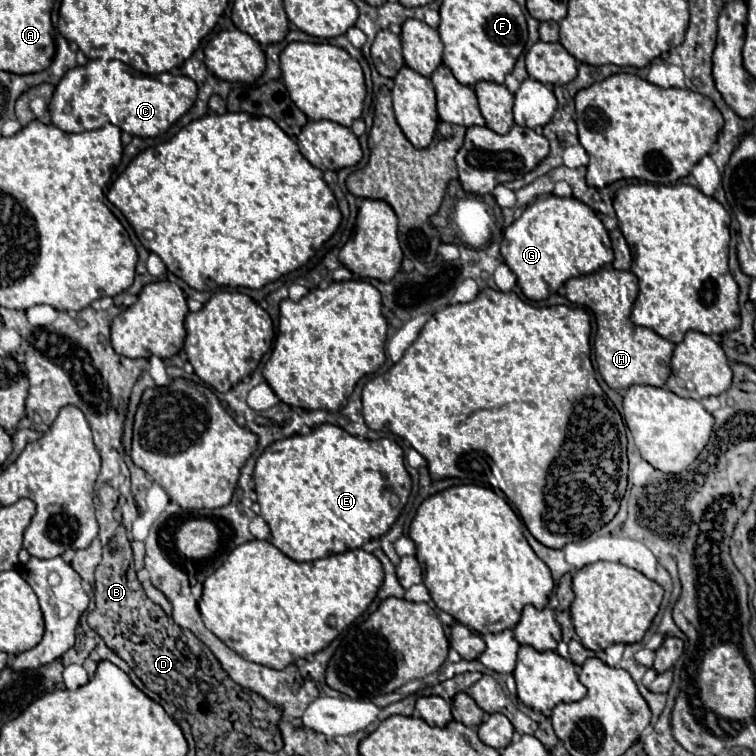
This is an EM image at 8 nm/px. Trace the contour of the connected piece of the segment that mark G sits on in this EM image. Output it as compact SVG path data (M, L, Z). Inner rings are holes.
M554 194L538 196L536 202L506 228L500 252L506 266L516 274L522 294L532 302L546 300L550 294L556 294L566 280L594 274L614 260L608 230L594 210L576 198L560 198Z

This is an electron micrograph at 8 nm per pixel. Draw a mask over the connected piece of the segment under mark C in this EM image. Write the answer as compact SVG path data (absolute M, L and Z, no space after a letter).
M90 60L86 66L78 66L64 74L48 110L52 124L64 132L96 130L110 122L130 136L156 138L186 114L194 102L196 82L188 76L174 76L170 72L144 76L120 60Z

